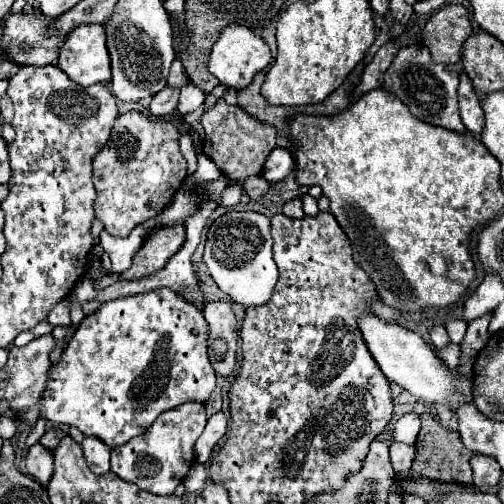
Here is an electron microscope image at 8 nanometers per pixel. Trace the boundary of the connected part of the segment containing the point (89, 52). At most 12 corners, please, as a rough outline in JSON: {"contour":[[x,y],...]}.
{"contour":[[78,25],[58,67],[78,85],[110,81],[102,25]]}

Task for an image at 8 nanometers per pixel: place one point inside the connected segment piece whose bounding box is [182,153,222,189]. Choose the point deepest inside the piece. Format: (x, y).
(207, 171)

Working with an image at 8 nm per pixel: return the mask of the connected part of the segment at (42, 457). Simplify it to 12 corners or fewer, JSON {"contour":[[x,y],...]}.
{"contour":[[34,445],[28,449],[28,473],[42,485],[52,479],[52,453]]}

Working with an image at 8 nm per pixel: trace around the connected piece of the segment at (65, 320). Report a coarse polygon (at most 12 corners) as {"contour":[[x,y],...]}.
{"contour":[[70,299],[50,311],[48,323],[52,327],[68,327]]}

